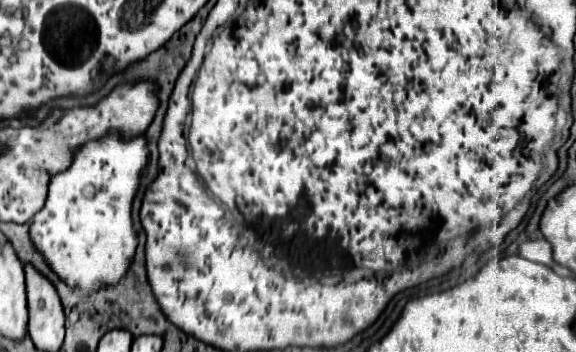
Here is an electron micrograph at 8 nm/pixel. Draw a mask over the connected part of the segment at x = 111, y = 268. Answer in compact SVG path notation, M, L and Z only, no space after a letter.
M110 132L106 138L84 144L76 152L70 170L54 174L50 178L48 202L38 214L34 214L30 236L34 246L44 254L46 262L52 266L52 270L72 288L80 288L84 292L98 290L100 286L116 284L126 274L138 246L138 236L132 228L130 210L134 194L138 190L138 178L146 162L148 148L144 136L132 138L130 142L122 142L116 132Z

